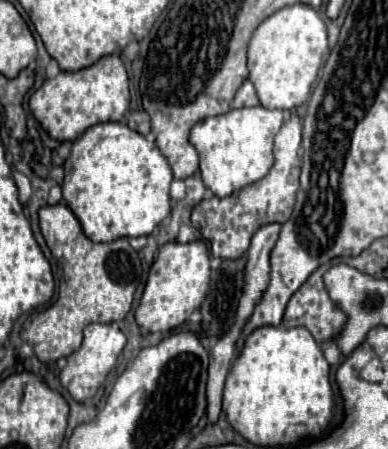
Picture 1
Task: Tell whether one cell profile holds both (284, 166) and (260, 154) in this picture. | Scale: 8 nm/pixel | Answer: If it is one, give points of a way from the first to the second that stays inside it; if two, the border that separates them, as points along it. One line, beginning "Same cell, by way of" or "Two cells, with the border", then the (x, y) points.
Two cells, with the border (242, 189), (261, 180), (274, 165), (274, 140), (284, 122)

